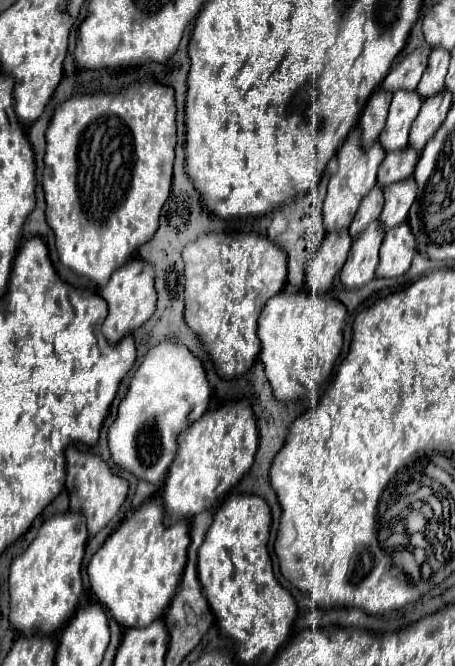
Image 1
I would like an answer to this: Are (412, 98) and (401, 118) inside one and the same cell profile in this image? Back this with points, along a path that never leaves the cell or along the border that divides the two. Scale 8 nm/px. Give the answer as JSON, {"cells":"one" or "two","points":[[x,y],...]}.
{"cells":"one","points":[[403,116]]}

